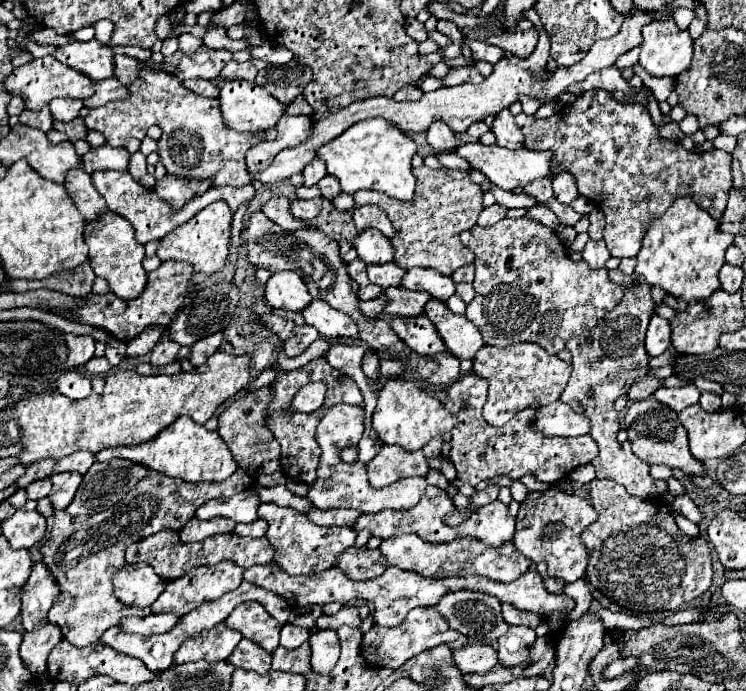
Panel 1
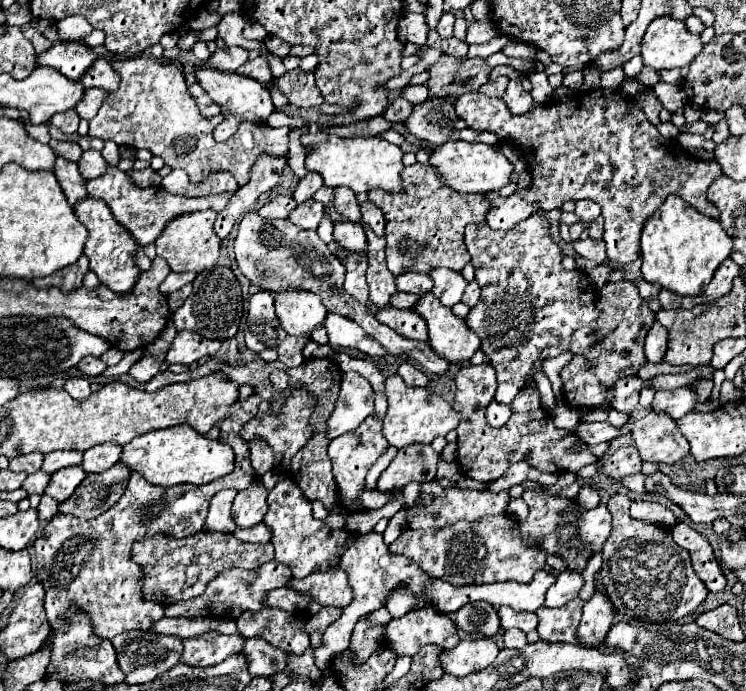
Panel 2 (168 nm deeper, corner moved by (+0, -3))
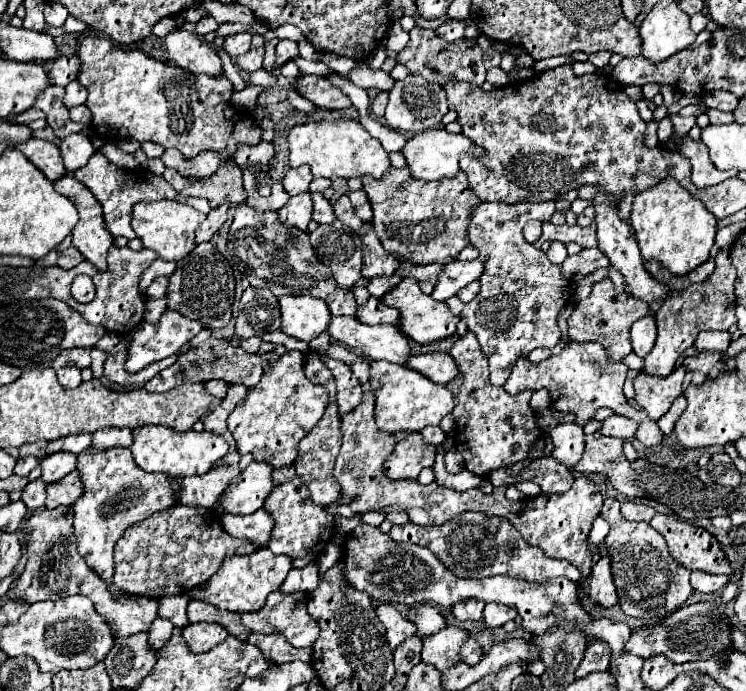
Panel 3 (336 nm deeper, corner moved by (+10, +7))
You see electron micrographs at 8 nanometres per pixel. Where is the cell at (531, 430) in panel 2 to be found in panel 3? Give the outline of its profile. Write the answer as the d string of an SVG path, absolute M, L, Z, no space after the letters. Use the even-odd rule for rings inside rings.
M467 332L465 338L459 338L453 344L449 354L453 356L453 360L455 360L457 368L459 368L459 374L463 376L463 384L461 384L459 394L455 398L457 404L455 404L451 414L455 416L455 424L457 424L455 426L455 448L463 454L465 468L469 472L477 474L477 476L485 476L491 470L497 470L497 468L503 468L503 466L509 466L509 464L513 464L517 460L527 458L529 450L543 438L543 430L537 424L537 414L529 406L533 390L521 390L519 394L513 396L513 394L505 392L503 388L493 388L491 382L489 382L489 366L487 366L485 354L481 352L479 342L471 332Z

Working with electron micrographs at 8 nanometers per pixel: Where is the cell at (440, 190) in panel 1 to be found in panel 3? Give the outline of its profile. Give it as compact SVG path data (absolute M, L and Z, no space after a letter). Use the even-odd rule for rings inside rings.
M389 168L381 180L365 176L363 190L369 196L373 208L373 226L387 254L413 264L447 264L469 244L467 218L469 208L479 202L467 190L467 176L455 176L453 180L425 182L411 176L409 168Z

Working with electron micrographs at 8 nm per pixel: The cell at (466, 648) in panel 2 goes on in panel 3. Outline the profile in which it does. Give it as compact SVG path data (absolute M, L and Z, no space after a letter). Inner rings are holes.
M447 626L441 632L423 640L421 660L425 664L433 664L437 670L449 668L461 660L459 650L471 638L471 634L457 626Z

